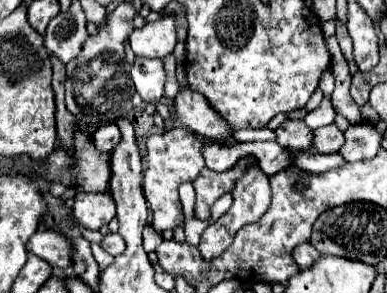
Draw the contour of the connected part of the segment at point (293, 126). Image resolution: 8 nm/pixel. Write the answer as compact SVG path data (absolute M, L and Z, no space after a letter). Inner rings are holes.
M285 121L277 131L277 143L289 151L305 151L311 149L313 129L309 129L303 121Z

